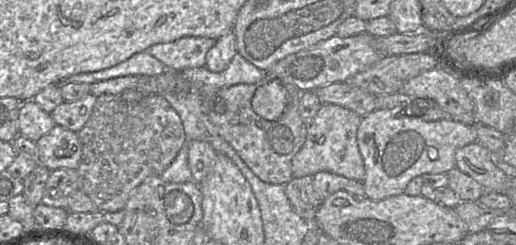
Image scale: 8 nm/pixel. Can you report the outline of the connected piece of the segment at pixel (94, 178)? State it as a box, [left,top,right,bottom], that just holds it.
[77,94,186,212]

